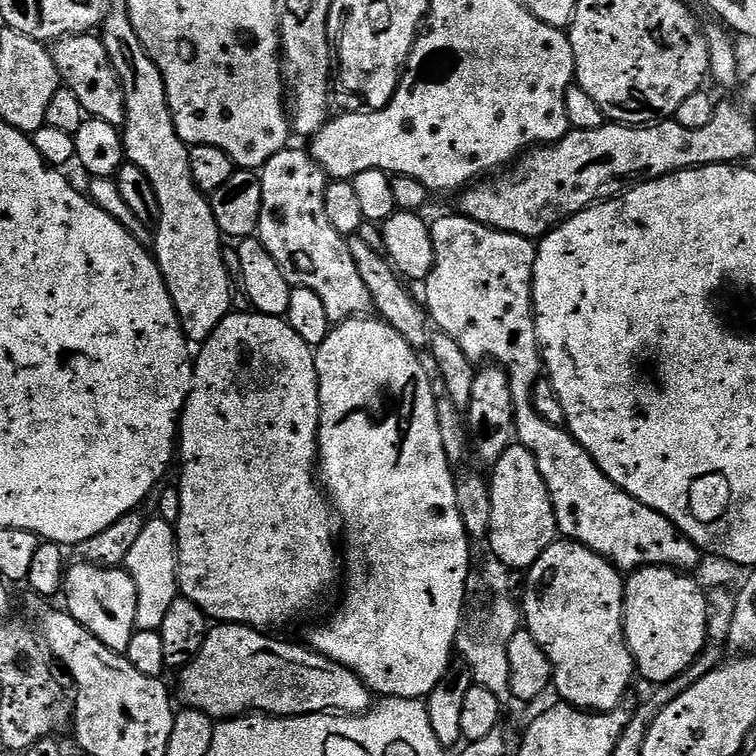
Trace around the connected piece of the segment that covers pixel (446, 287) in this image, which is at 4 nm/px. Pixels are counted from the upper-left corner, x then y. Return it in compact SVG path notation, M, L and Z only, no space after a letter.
M453 214L453 216L440 216L430 224L432 230L432 241L434 242L434 266L430 270L428 279L423 281L424 296L422 295L422 303L428 310L429 317L439 331L449 335L454 342L458 342L458 346L465 351L466 357L473 362L491 362L493 365L504 369L508 374L509 380L512 382L512 401L516 407L516 430L515 439L526 450L530 450L530 454L534 454L534 462L538 466L538 474L542 474L542 478L548 487L548 493L552 499L554 506L554 514L556 515L556 527L561 537L574 540L576 543L586 546L590 550L594 550L604 560L612 563L617 570L635 570L638 568L674 568L677 570L696 570L700 564L702 553L696 547L694 542L690 542L690 538L686 538L686 534L679 532L672 523L662 514L658 514L650 506L646 506L642 502L638 502L638 498L634 498L630 494L626 494L626 490L622 490L609 478L605 472L599 468L594 462L594 458L580 445L568 431L567 427L559 428L558 426L550 426L550 422L546 422L546 418L542 418L542 414L536 412L535 406L532 405L532 393L537 384L542 379L542 373L545 371L544 357L540 351L540 339L536 333L536 311L532 309L532 279L534 278L534 262L536 261L537 245L533 243L527 236L519 236L513 232L499 232L497 228L488 228L485 224L474 222L470 218Z

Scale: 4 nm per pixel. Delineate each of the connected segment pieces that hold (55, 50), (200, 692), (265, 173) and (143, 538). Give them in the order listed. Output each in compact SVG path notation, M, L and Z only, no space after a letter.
M96 34L82 36L63 36L50 48L52 61L60 75L63 87L72 91L74 98L82 102L82 110L93 120L123 125L126 114L124 92L120 88L120 79L110 62L110 54L106 50L103 39Z
M216 622L208 629L202 650L179 673L180 696L189 708L196 708L213 721L231 720L245 714L266 716L310 716L313 714L343 714L360 716L374 704L374 693L349 668L327 660L311 647L299 648L288 640L275 640L275 635L248 624Z
M285 146L259 169L262 182L262 214L258 239L266 246L270 258L278 262L289 284L309 288L322 298L326 314L333 325L354 320L372 308L370 290L358 275L358 266L350 254L348 240L326 218L326 190L330 178L307 151Z
M159 518L149 519L142 535L134 541L130 554L126 554L123 567L134 578L138 590L138 610L136 626L141 632L154 632L160 629L170 606L178 598L176 579L176 529Z

